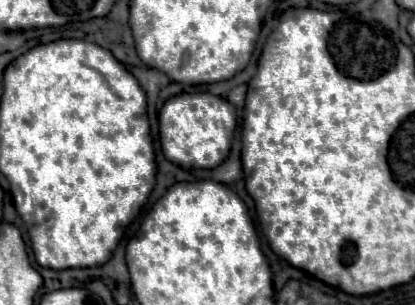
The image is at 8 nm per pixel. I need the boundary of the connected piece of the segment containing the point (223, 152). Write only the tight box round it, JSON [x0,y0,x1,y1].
[160,94,236,168]

